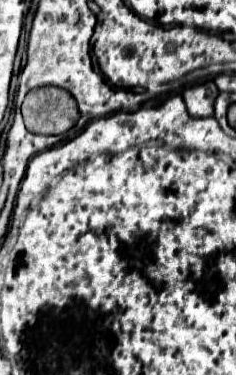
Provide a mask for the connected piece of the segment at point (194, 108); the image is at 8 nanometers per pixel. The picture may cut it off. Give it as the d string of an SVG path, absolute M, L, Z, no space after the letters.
M205 81L201 85L185 89L183 99L185 99L187 111L195 117L211 117L217 93L219 93L219 89L215 87L213 81Z

